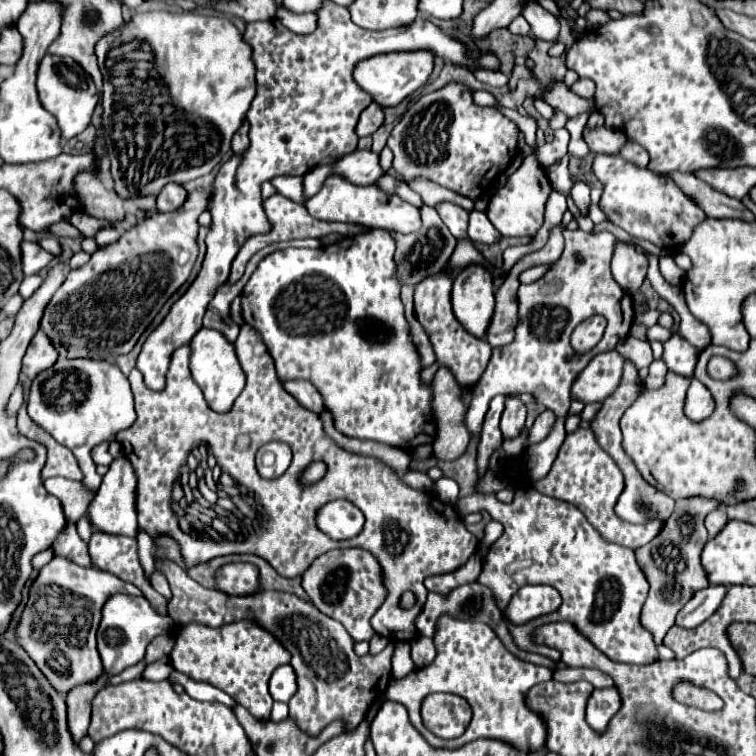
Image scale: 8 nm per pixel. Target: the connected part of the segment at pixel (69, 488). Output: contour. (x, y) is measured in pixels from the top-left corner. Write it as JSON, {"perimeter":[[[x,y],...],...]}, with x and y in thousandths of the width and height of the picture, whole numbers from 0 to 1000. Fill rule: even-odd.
{"perimeter":[[[65,632],[57,638],[57,643],[65,653],[81,661],[89,690],[102,690],[115,677],[120,656],[110,648],[110,640],[86,632]]]}

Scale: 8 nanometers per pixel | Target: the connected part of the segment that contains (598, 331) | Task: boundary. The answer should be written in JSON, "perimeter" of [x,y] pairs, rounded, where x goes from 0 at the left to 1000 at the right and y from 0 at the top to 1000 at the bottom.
{"perimeter":[[[782,418],[779,423],[771,423],[755,442],[755,460],[766,468],[779,466],[798,444],[803,431],[800,418]]]}

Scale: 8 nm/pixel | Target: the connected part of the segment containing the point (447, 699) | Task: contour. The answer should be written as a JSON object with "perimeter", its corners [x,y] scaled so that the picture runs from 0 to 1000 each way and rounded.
{"perimeter":[[[567,918],[557,931],[560,958],[581,976],[604,976],[623,952],[618,926],[602,918]]]}

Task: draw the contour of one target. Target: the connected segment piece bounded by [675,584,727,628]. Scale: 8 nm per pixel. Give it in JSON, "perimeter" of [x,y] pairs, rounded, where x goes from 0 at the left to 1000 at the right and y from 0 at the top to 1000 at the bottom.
{"perimeter":[[[940,772],[940,775],[930,778],[898,807],[893,825],[901,831],[925,828],[930,820],[935,820],[948,807],[959,783],[962,783],[962,775],[943,775]]]}

